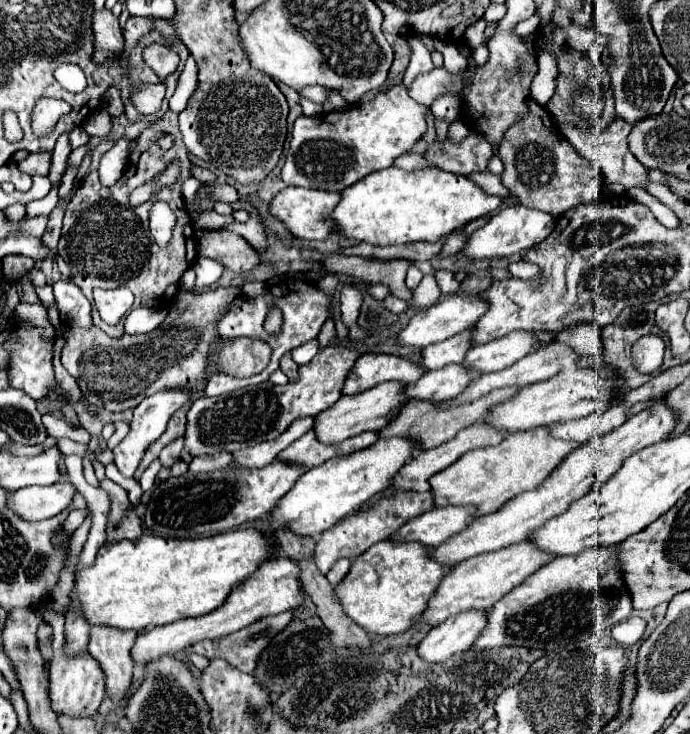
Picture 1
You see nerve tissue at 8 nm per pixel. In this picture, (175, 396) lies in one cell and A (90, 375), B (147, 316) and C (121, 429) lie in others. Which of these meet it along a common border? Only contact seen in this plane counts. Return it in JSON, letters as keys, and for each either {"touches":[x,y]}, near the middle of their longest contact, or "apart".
{"A":{"touches":[168,389]},"B":"apart","C":{"touches":[125,436]}}

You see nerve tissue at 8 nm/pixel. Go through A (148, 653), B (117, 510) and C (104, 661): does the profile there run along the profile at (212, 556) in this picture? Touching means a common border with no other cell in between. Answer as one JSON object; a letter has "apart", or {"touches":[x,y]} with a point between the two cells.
{"A":{"touches":[209,611]},"B":{"touches":[124,538]},"C":{"touches":[115,628]}}

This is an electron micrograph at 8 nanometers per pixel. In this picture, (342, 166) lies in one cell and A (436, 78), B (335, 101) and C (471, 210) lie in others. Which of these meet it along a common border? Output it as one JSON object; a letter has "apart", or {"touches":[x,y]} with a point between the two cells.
{"A":{"touches":[416,101]},"B":{"touches":[337,111]},"C":{"touches":[366,176]}}

